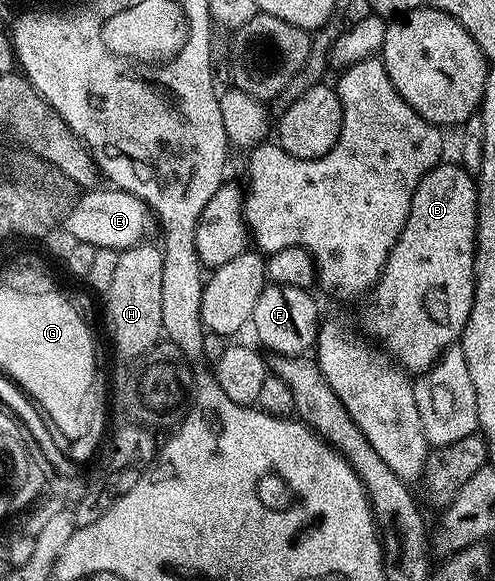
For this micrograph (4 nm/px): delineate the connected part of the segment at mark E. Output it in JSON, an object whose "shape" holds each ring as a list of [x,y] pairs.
{"shape":[[[105,187],[94,189],[75,200],[73,207],[67,211],[60,222],[68,236],[74,237],[75,242],[83,241],[97,249],[114,249],[121,251],[131,249],[133,245],[143,244],[146,237],[156,229],[154,212],[139,197],[125,193],[122,189]]]}

